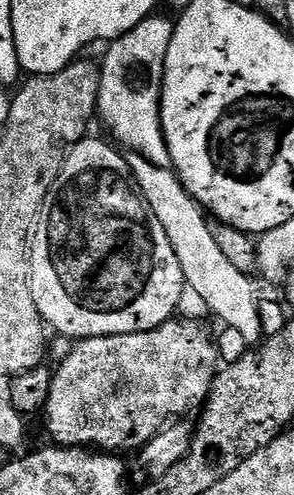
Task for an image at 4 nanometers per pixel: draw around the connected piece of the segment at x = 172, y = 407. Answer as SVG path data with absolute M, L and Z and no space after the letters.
M174 317L150 331L74 342L68 357L60 360L53 371L51 393L43 412L45 427L53 438L50 440L59 447L125 453L121 451L129 451L132 447L141 449L174 420L184 416L181 415L184 411L196 412L209 396L213 378L219 370L217 345L205 325L201 321L182 321Z

